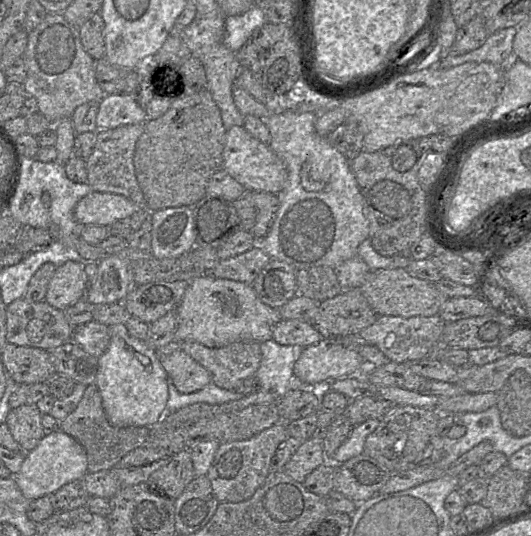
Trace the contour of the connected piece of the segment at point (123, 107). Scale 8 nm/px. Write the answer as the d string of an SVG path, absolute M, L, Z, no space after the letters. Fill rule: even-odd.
M131 94L105 95L98 103L97 130L145 123L147 120L145 110L137 104Z

